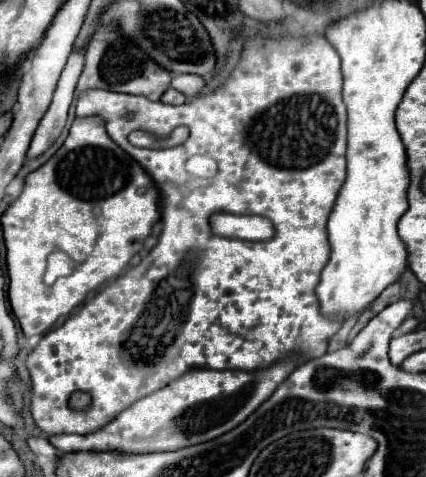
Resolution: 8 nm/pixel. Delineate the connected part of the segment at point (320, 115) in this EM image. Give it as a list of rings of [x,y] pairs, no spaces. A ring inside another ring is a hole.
[[[311,37],[311,39],[253,39],[245,45],[245,51],[241,55],[241,63],[237,69],[231,73],[231,77],[221,85],[217,91],[199,95],[197,99],[183,103],[183,105],[167,105],[161,101],[151,101],[147,97],[137,97],[137,95],[125,95],[125,93],[115,93],[115,91],[105,91],[105,89],[87,89],[79,93],[77,97],[77,117],[87,117],[87,115],[99,115],[107,121],[107,133],[109,137],[123,149],[127,151],[143,169],[145,173],[155,181],[159,195],[161,195],[161,221],[163,229],[159,235],[157,245],[151,249],[151,253],[135,267],[127,269],[117,281],[109,287],[105,287],[101,293],[97,293],[89,303],[81,307],[79,313],[69,317],[59,329],[49,331],[43,335],[39,345],[29,353],[27,357],[27,367],[31,373],[31,385],[33,385],[33,399],[31,399],[31,415],[37,423],[39,429],[43,429],[49,435],[63,435],[63,433],[79,433],[87,435],[103,425],[107,425],[113,417],[117,417],[123,409],[133,405],[135,401],[151,395],[153,391],[159,391],[179,375],[183,375],[189,369],[239,369],[239,371],[261,371],[267,369],[279,361],[285,359],[317,359],[327,353],[329,339],[341,329],[343,321],[331,319],[321,313],[315,287],[319,285],[319,277],[323,267],[329,261],[331,255],[331,245],[327,241],[327,217],[331,213],[333,201],[345,181],[345,149],[347,149],[347,111],[345,103],[341,99],[341,87],[343,87],[343,75],[341,75],[341,63],[337,51],[331,47],[331,43],[323,37]],[[187,125],[191,135],[189,139],[173,149],[139,149],[133,147],[127,141],[127,135],[131,131],[147,131],[153,133],[155,137],[167,137],[175,127]],[[217,211],[227,211],[235,215],[243,213],[253,213],[271,219],[275,225],[275,237],[271,241],[241,241],[241,239],[225,239],[217,237],[209,229],[209,215]],[[73,391],[87,391],[93,397],[93,403],[87,411],[73,411],[69,409],[69,395]]]

